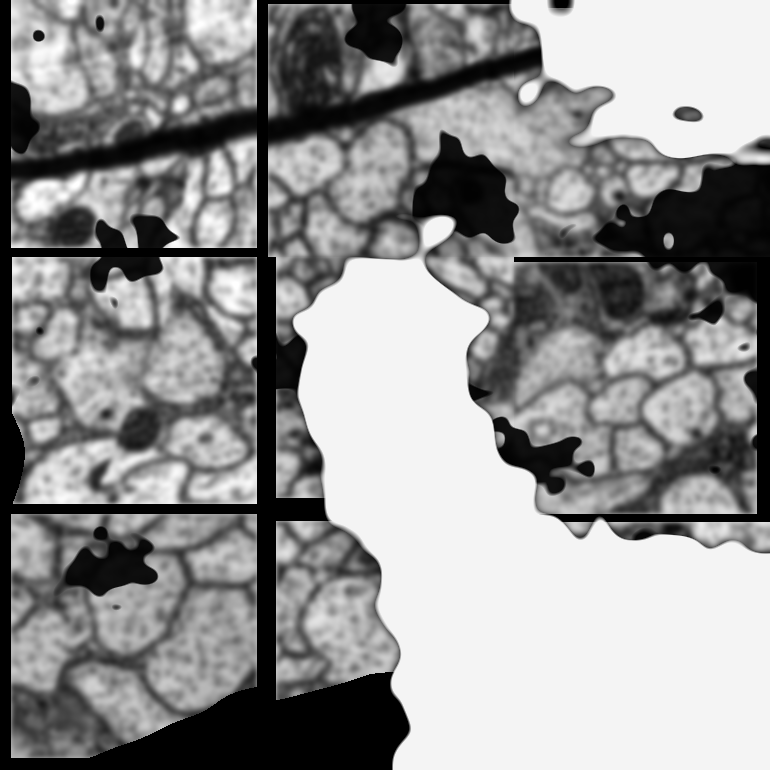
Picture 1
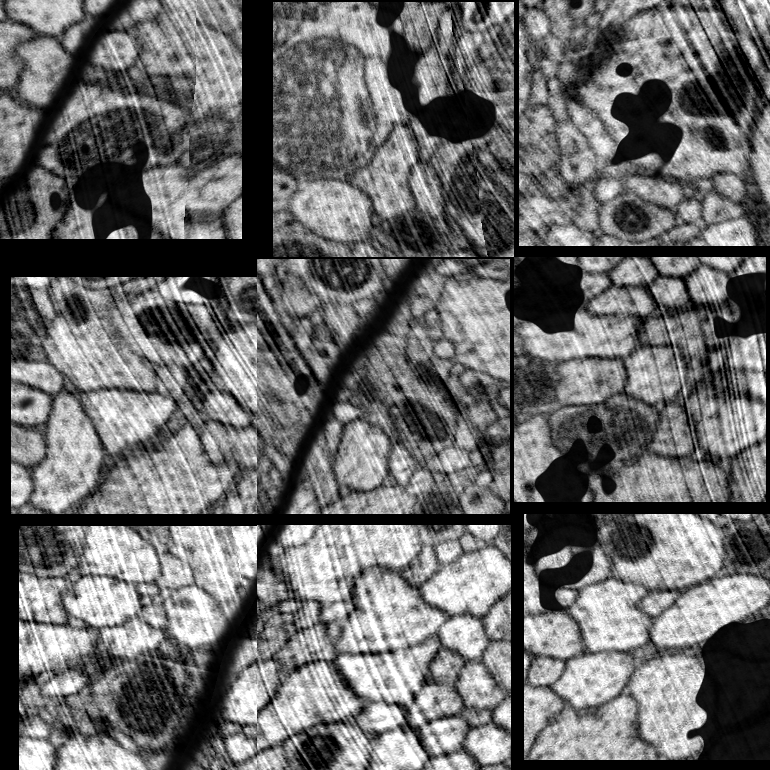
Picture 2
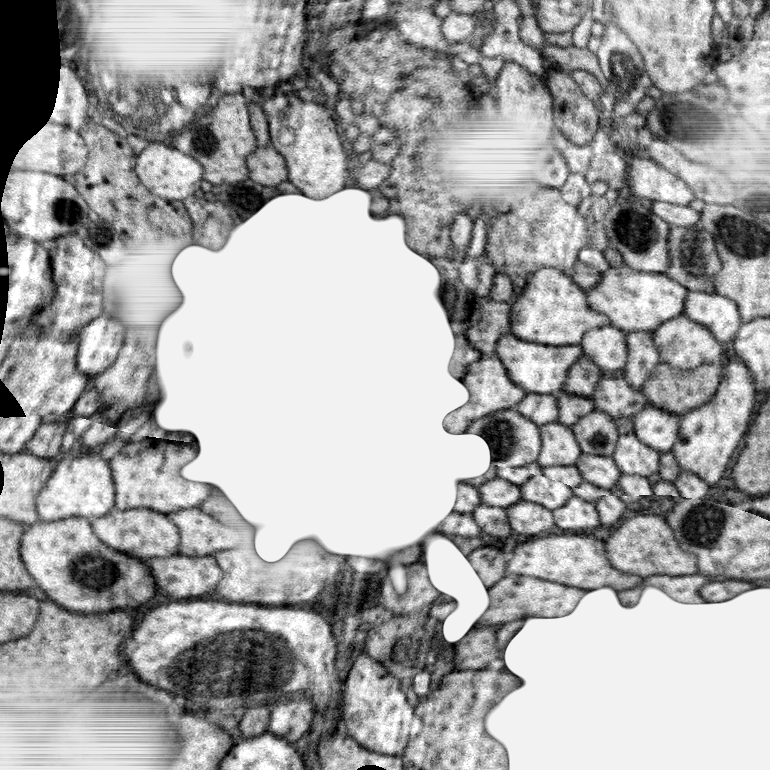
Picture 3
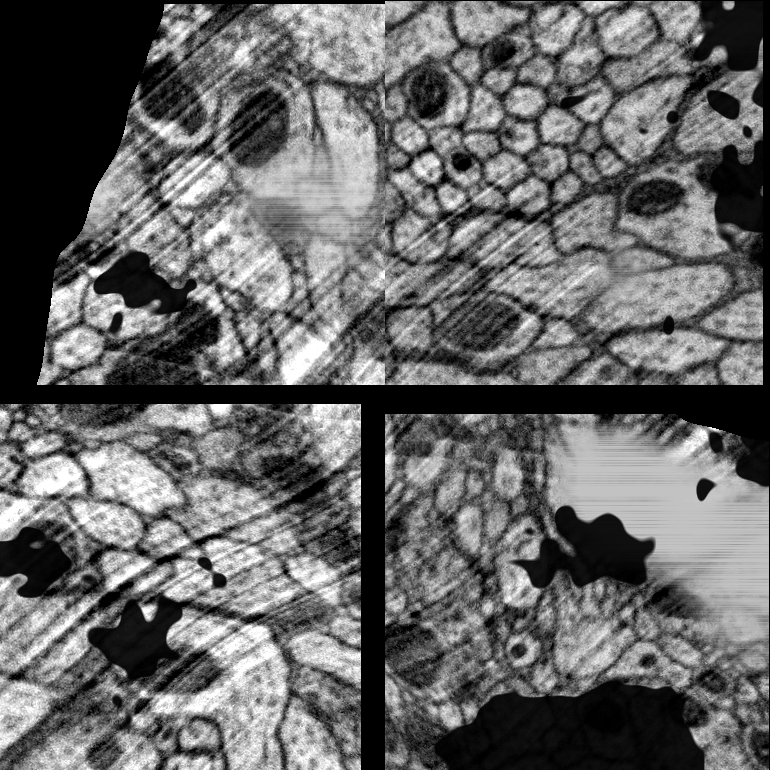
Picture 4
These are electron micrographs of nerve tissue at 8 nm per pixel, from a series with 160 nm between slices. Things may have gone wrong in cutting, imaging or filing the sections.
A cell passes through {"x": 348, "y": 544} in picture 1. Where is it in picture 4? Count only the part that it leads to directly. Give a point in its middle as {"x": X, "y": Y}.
{"x": 404, "y": 331}

